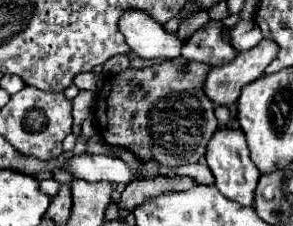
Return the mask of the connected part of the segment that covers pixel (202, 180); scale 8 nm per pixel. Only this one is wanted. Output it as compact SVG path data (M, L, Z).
M188 164L188 166L180 166L174 168L174 172L178 176L188 176L194 180L194 184L214 184L214 176L210 172L210 168L200 166L200 164Z

